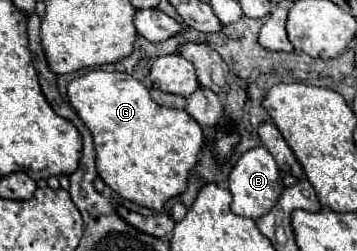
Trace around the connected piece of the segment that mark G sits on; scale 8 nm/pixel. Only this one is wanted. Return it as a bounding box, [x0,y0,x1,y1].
[67,70,205,210]

